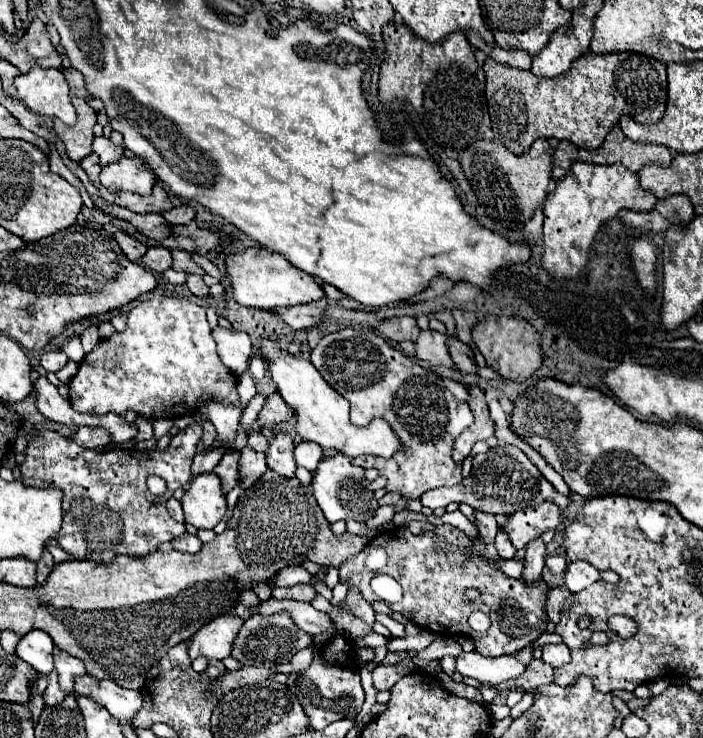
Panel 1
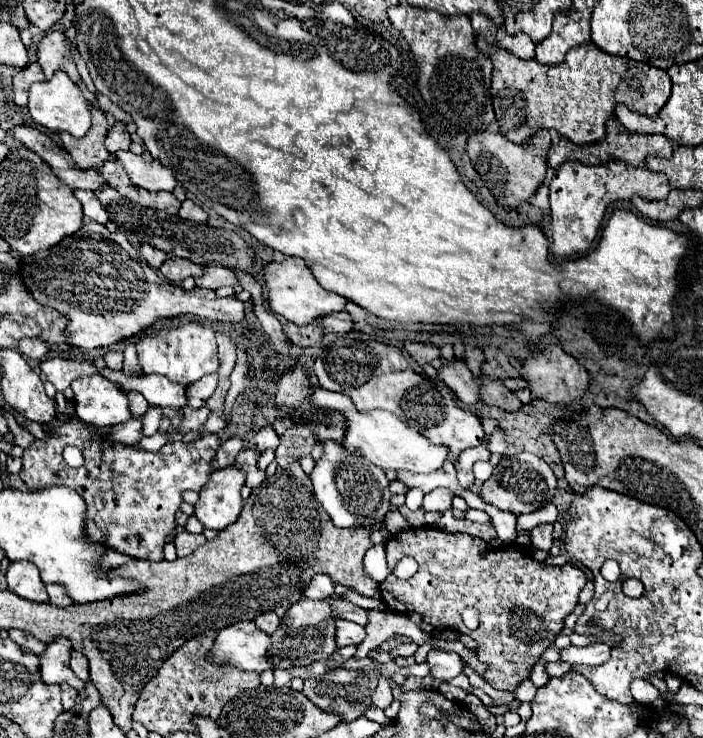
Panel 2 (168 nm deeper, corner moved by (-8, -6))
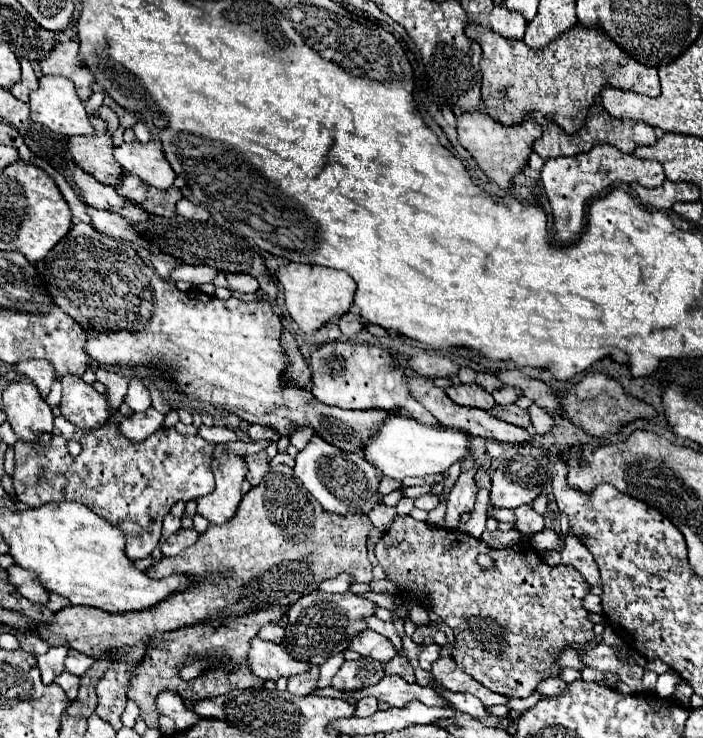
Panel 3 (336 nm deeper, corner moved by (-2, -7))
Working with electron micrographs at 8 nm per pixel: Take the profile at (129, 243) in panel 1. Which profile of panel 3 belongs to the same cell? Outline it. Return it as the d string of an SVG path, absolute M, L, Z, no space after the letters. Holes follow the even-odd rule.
M153 254L153 256L151 256L151 264L153 264L155 272L157 272L161 278L169 280L169 272L171 272L173 268L177 268L181 262L179 262L177 258L173 258L173 256L167 256L167 254Z

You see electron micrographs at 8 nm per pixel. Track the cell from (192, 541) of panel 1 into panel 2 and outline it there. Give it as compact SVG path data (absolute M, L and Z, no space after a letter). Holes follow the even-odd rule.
M181 531L181 533L175 537L177 555L179 555L179 557L187 557L187 555L191 555L193 551L197 551L205 541L207 541L205 535L193 535L193 533L189 533L189 531Z

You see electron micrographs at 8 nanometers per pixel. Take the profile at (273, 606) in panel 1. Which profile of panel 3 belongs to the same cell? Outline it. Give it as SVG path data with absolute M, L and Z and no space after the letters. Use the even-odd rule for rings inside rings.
M365 630L363 634L355 636L353 642L349 644L351 650L359 652L361 656L371 656L379 662L389 662L393 656L397 656L397 648L381 634L373 630Z

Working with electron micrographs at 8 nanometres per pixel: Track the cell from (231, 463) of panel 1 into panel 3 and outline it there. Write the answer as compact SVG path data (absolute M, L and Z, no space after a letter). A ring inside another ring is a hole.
M257 452L257 454L251 454L251 456L245 456L245 462L247 462L247 468L249 468L249 474L247 474L247 482L251 486L257 486L261 482L261 478L265 476L265 472L269 470L269 458L267 458L267 452Z

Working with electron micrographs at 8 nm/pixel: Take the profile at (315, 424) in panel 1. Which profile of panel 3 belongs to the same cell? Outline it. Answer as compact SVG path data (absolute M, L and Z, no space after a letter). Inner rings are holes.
M391 416L377 436L361 450L361 456L383 472L383 476L403 480L407 476L433 476L449 470L451 464L465 460L471 454L469 434L453 428L429 428L407 416Z

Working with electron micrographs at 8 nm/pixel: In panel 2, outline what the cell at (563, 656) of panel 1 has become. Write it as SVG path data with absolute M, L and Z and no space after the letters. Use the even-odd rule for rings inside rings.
M595 643L589 647L597 647L597 649L587 649L587 647L569 647L569 649L561 649L561 657L559 661L565 661L569 664L597 665L607 661L609 657L609 645L605 643Z

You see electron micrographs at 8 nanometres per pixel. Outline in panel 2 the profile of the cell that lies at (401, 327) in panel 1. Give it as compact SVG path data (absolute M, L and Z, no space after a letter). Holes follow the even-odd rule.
M405 341L405 345L407 345L407 353L409 353L419 365L431 363L433 359L439 357L439 349L437 349L433 343L415 343L415 341Z

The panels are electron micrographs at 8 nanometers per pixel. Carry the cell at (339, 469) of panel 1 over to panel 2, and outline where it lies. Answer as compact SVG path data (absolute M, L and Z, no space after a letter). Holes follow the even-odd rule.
M325 441L325 453L315 463L315 469L309 477L315 497L319 499L335 527L353 529L373 525L381 521L389 511L391 493L387 489L389 479L385 477L385 471L373 463L367 463L367 459L355 453L347 453L345 447L335 441Z

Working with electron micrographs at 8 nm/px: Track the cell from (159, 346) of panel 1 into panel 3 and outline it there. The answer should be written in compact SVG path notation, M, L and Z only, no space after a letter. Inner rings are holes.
M63 376L63 396L61 396L61 416L75 424L79 430L89 432L101 428L109 418L109 402L93 386L85 384L77 376Z

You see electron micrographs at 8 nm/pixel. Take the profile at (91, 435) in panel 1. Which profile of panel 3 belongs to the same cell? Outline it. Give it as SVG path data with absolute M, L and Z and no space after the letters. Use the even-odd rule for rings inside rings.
M149 408L147 412L139 412L123 418L119 422L119 428L129 440L145 440L147 436L151 436L155 430L163 426L163 418L165 414L157 412L155 408Z

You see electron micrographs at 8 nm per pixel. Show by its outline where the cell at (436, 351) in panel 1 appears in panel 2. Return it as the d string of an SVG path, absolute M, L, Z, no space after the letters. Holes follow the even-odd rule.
M463 359L447 361L437 369L437 377L453 389L453 393L465 403L473 405L479 401L479 379L469 371Z

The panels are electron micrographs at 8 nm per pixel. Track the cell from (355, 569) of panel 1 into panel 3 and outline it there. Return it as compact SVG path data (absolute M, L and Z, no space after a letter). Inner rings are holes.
M395 516L389 530L377 542L375 556L379 560L379 566L387 572L389 580L397 584L415 582L419 586L417 590L409 592L421 600L429 600L433 612L455 634L451 656L457 666L491 692L527 698L531 692L535 692L541 680L559 676L561 666L557 664L557 656L563 650L595 638L595 624L589 620L589 612L583 608L583 598L589 594L591 584L573 566L545 564L537 550L529 546L529 542L519 542L509 548L493 550L485 542L465 532L435 528L427 522L413 520L411 516ZM481 552L493 558L493 568L481 568L477 564L477 556Z

